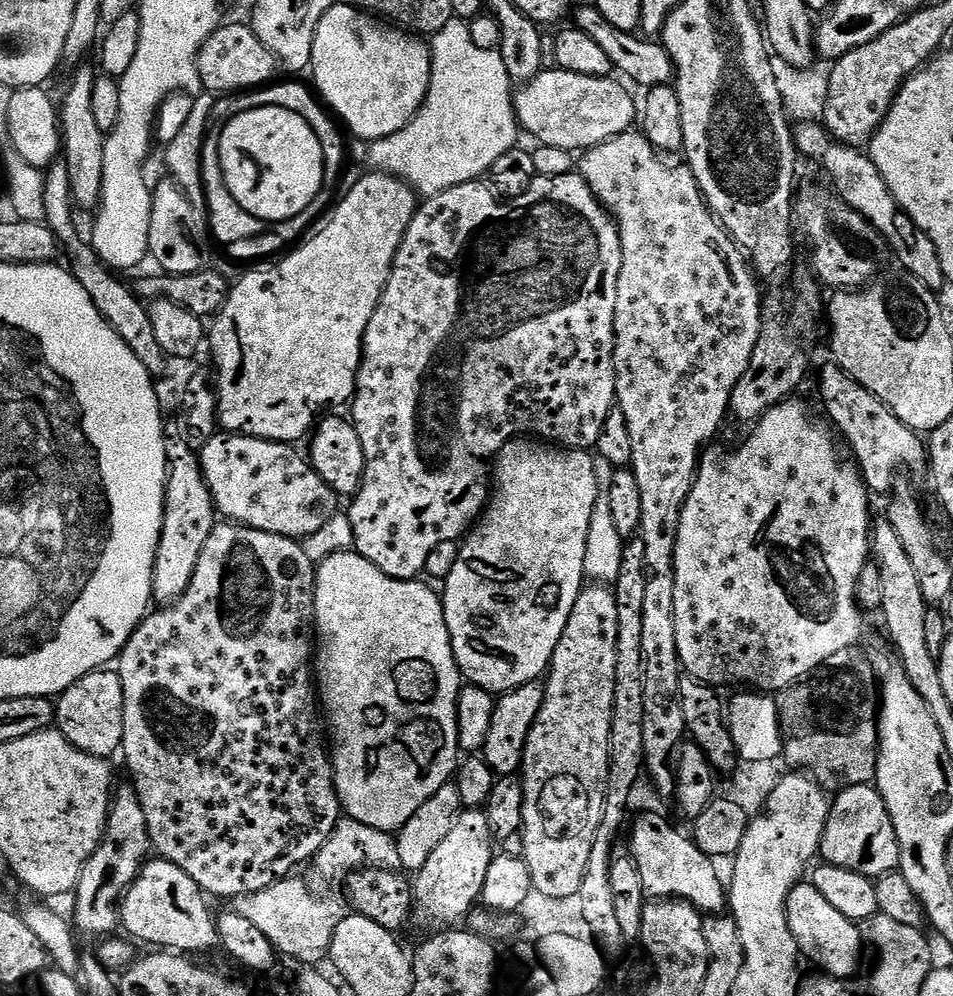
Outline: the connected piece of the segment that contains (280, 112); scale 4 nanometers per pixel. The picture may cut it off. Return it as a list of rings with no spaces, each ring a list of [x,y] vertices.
[[[278,106],[251,108],[233,118],[233,120],[218,133],[218,165],[219,164],[220,172],[224,175],[224,180],[222,180],[223,187],[230,190],[230,194],[236,199],[238,206],[242,206],[242,210],[254,214],[254,218],[265,222],[271,222],[271,220],[280,220],[279,222],[295,221],[297,219],[295,216],[302,215],[303,212],[319,198],[320,191],[323,190],[324,186],[326,187],[326,165],[322,158],[322,142],[318,142],[318,134],[314,134],[310,122],[306,122],[306,118],[302,118],[302,114],[294,114],[294,110],[286,110]]]

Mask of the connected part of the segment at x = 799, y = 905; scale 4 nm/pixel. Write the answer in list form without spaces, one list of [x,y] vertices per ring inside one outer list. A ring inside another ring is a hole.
[[[801,882],[788,899],[788,925],[800,947],[801,957],[813,960],[817,969],[837,980],[855,977],[860,968],[860,932],[850,918],[838,914],[810,882]]]

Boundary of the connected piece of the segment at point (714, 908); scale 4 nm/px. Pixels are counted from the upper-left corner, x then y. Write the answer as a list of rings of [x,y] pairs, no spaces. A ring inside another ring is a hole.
[[[644,812],[632,824],[632,861],[642,874],[642,886],[652,898],[687,900],[701,912],[720,914],[726,908],[726,884],[716,873],[713,857],[702,854],[691,835],[679,832],[670,821],[656,812]]]

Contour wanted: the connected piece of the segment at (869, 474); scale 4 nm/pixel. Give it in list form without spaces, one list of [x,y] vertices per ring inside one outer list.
[[[828,362],[820,372],[820,400],[828,411],[831,427],[837,433],[840,431],[845,442],[852,447],[851,459],[864,477],[869,493],[891,493],[898,480],[896,471],[899,468],[925,467],[925,441],[913,428],[907,428],[877,396],[870,394],[866,386],[859,384],[853,376],[847,376],[835,362]]]

